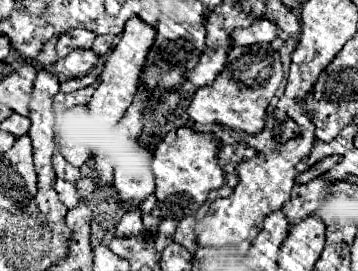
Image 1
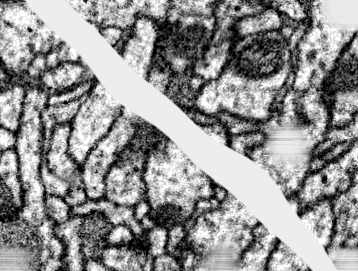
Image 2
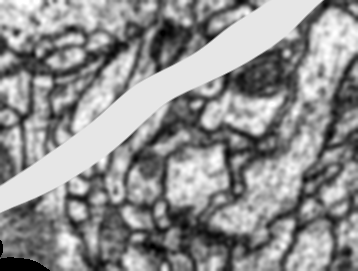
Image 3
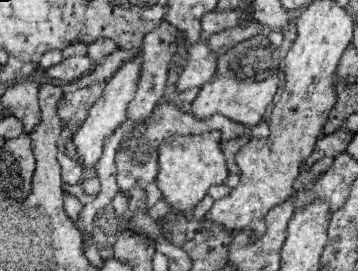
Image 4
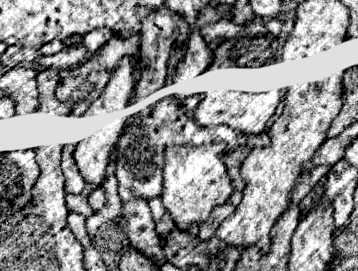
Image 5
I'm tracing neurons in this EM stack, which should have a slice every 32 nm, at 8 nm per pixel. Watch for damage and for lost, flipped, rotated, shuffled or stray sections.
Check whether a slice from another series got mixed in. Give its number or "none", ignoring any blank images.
none

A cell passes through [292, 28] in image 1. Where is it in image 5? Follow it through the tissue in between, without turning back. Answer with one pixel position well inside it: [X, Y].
[265, 3]

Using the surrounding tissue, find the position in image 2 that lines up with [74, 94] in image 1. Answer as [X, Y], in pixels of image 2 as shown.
[62, 106]

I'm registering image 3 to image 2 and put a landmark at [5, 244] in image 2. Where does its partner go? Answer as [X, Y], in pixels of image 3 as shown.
[19, 234]

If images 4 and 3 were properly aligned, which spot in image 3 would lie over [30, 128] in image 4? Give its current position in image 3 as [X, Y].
[23, 119]

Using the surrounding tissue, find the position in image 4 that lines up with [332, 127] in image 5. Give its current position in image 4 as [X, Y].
[330, 120]

